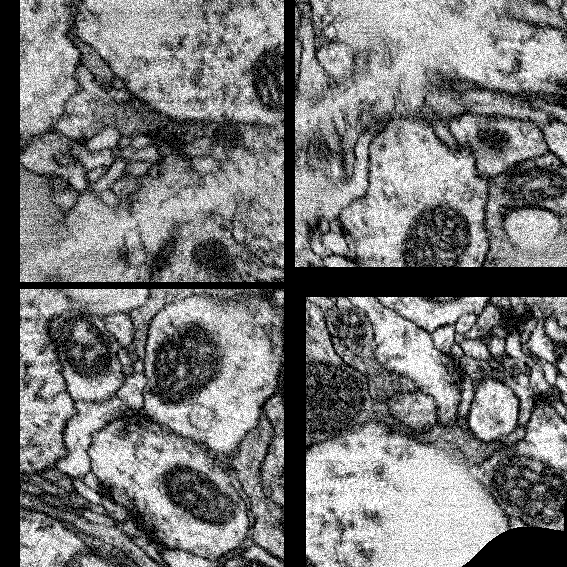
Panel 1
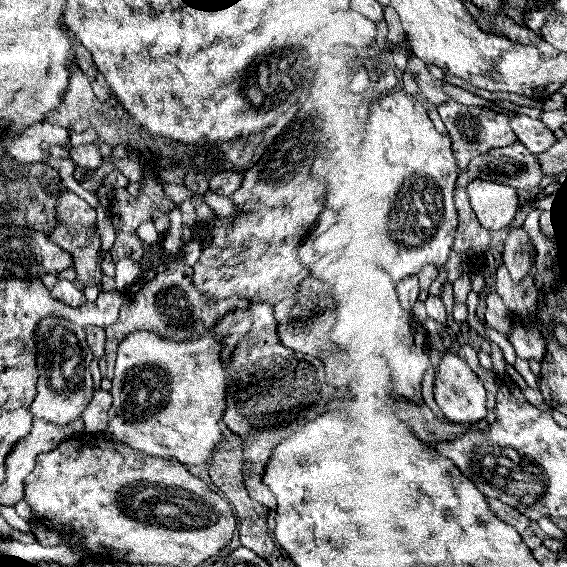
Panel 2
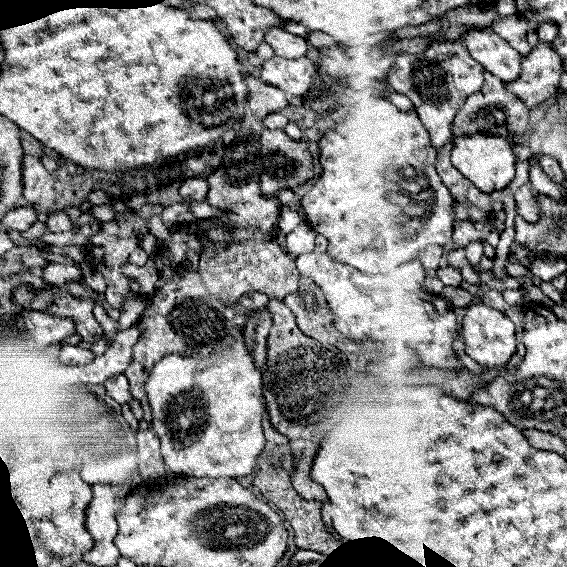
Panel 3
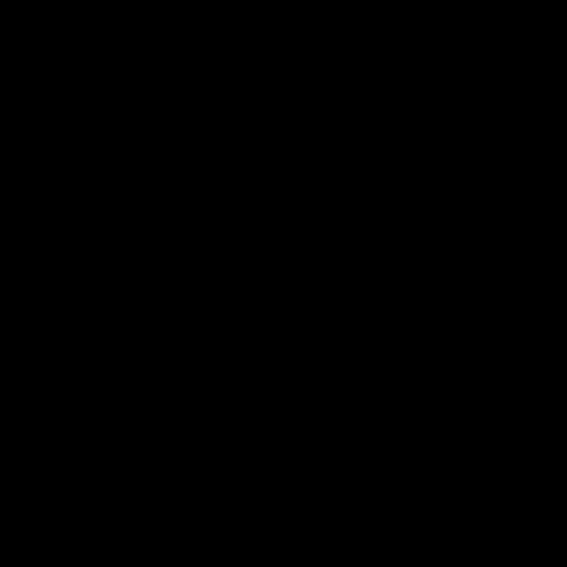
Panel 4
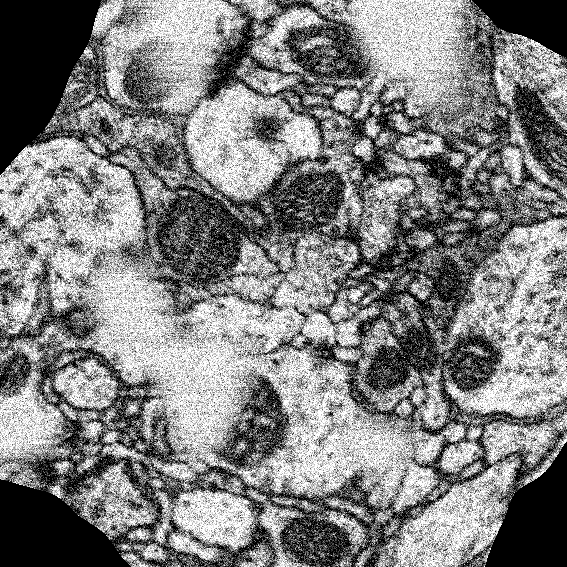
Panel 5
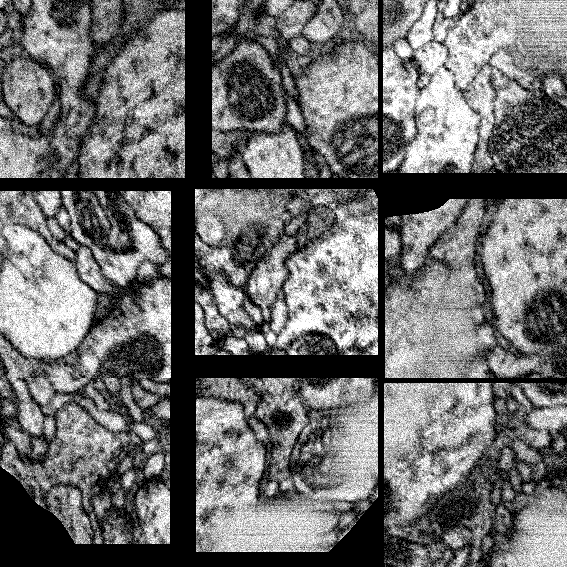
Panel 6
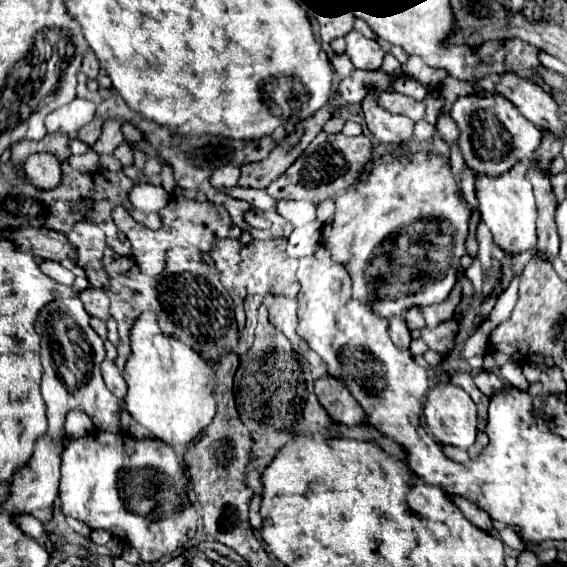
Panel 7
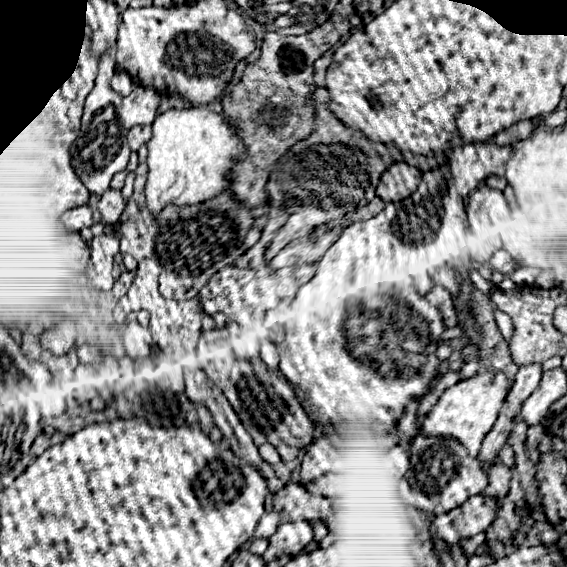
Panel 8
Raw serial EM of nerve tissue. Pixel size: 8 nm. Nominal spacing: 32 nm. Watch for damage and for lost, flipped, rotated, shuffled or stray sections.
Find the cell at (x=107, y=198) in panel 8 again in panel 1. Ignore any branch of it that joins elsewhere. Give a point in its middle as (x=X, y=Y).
(x=120, y=325)

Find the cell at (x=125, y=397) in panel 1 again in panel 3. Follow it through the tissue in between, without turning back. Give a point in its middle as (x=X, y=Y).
(x=151, y=463)

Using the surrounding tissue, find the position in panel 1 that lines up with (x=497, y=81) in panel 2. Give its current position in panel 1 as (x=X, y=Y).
(x=519, y=76)

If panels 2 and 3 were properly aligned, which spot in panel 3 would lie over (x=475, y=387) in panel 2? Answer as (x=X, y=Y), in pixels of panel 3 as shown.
(x=503, y=325)

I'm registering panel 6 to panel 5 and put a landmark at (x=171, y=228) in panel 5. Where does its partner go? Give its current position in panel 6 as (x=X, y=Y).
(x=546, y=166)

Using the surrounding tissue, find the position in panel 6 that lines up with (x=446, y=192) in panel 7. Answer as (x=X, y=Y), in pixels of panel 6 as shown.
(x=320, y=113)

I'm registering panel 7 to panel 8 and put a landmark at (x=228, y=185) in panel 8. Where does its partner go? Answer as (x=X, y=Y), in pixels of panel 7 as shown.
(x=208, y=376)

